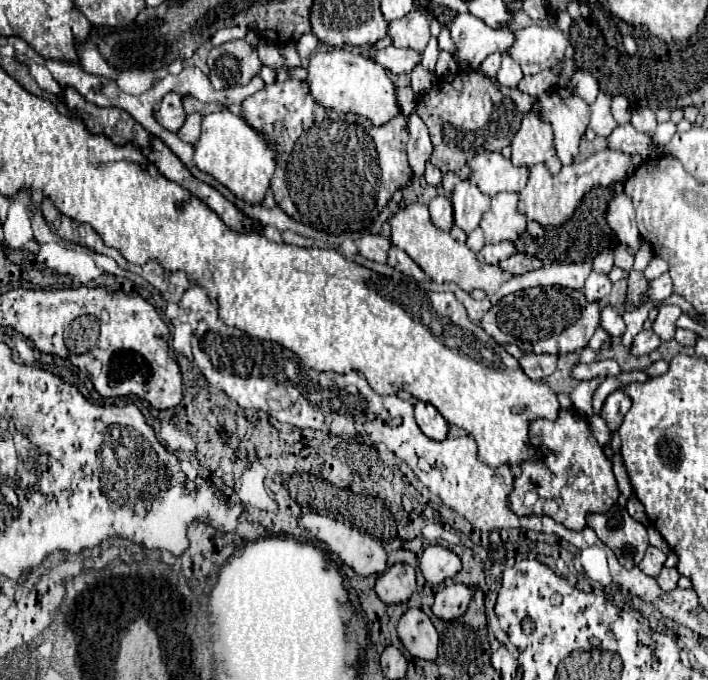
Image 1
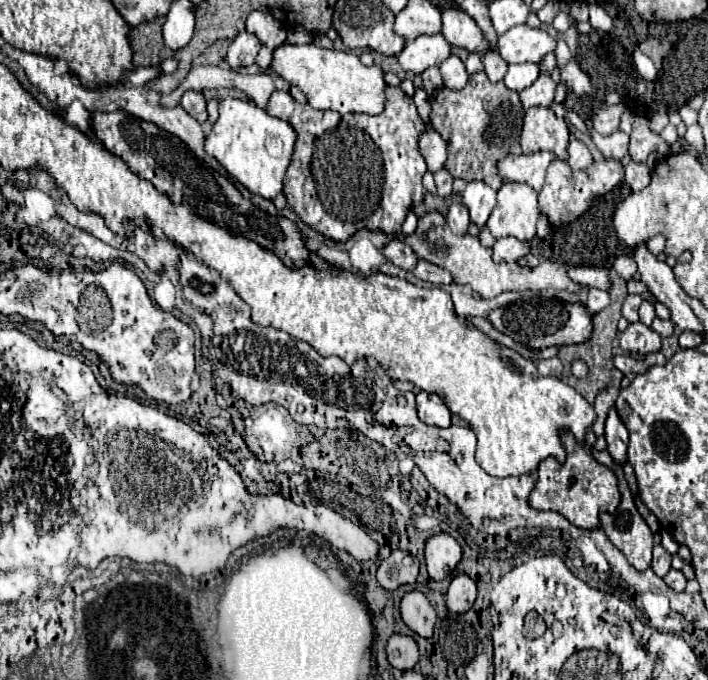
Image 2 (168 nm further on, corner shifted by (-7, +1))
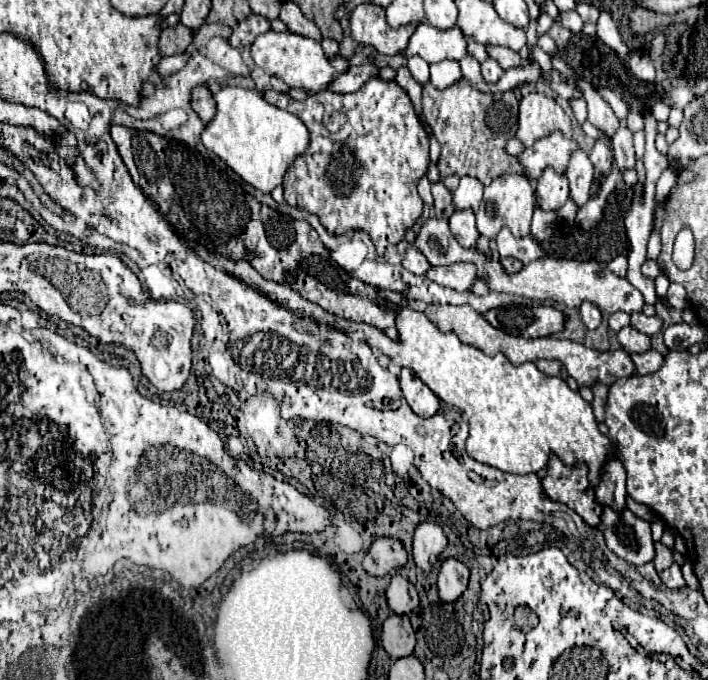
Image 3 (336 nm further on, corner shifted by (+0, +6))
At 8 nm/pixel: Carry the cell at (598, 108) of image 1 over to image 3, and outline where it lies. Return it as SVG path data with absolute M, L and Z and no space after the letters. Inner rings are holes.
M543 34L543 36L537 40L537 46L539 46L539 48L543 48L549 56L559 56L559 58L561 58L561 54L559 54L559 50L557 50L557 44L555 44L555 40L553 40L551 36L547 36L547 34Z

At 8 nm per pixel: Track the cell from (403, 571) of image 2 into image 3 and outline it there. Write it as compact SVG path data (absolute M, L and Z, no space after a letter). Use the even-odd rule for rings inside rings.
M377 538L369 548L363 568L371 576L385 576L407 564L407 552L395 538Z

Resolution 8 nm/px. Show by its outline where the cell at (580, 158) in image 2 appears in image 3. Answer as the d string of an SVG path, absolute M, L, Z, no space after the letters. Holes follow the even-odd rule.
M577 148L571 152L565 176L569 178L569 188L571 188L569 196L575 200L577 206L583 206L589 200L591 184L593 184L593 176L595 176L593 164L583 150Z

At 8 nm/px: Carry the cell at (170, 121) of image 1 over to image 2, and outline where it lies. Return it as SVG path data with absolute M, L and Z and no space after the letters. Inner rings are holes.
M188 91L182 97L182 107L200 123L204 123L208 119L208 111L206 111L206 99L202 93L198 91Z

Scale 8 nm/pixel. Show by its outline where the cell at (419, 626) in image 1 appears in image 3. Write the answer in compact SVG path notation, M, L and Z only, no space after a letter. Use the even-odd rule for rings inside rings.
M393 576L387 588L387 604L395 614L411 614L419 606L419 594L405 576Z

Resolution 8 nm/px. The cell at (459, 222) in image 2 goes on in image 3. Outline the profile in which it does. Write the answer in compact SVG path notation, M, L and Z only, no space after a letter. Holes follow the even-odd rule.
M455 210L453 216L449 218L451 234L457 238L457 242L465 248L475 246L477 242L477 228L475 228L475 214L471 210Z

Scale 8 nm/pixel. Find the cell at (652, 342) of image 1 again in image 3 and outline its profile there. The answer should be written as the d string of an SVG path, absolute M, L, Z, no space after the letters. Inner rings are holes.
M625 326L617 332L617 340L619 344L623 346L625 352L647 352L651 348L651 342L649 342L649 336L631 328L631 326Z

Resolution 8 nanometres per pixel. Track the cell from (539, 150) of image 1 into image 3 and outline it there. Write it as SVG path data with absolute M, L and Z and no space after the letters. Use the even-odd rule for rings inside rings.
M527 94L519 104L519 130L517 138L531 146L535 140L549 136L551 132L563 132L571 138L571 118L563 108L545 94Z

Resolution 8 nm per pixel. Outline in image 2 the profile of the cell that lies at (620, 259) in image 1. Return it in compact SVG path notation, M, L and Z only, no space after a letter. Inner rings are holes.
M620 255L620 257L614 261L612 269L614 269L614 271L620 275L620 279L624 279L624 281L630 281L630 279L636 275L634 259L628 257L628 255Z

